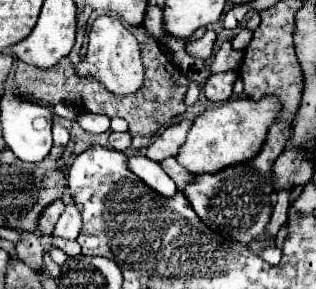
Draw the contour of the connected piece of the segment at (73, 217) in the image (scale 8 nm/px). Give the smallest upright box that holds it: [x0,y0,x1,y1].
[53,202,81,240]

